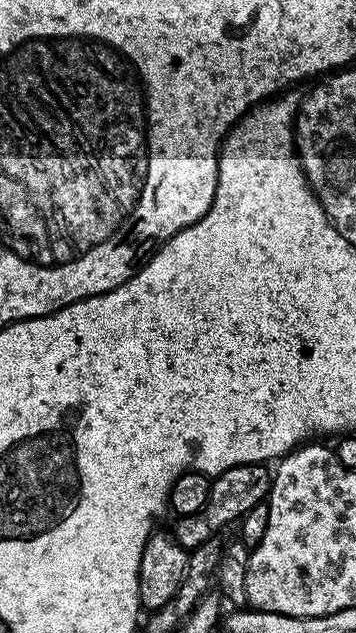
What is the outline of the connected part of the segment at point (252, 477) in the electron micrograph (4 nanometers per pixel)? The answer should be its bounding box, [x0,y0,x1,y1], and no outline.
[170,464,272,550]

